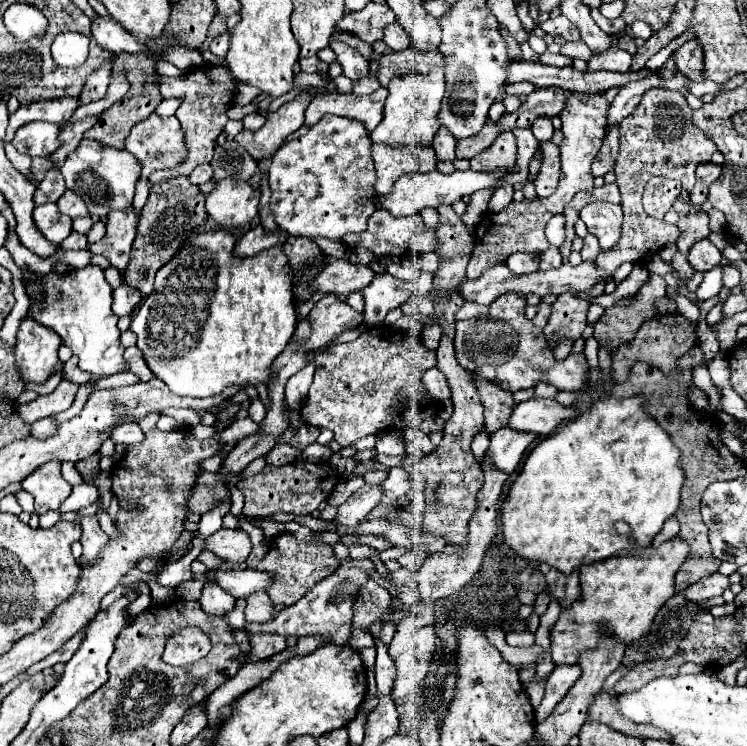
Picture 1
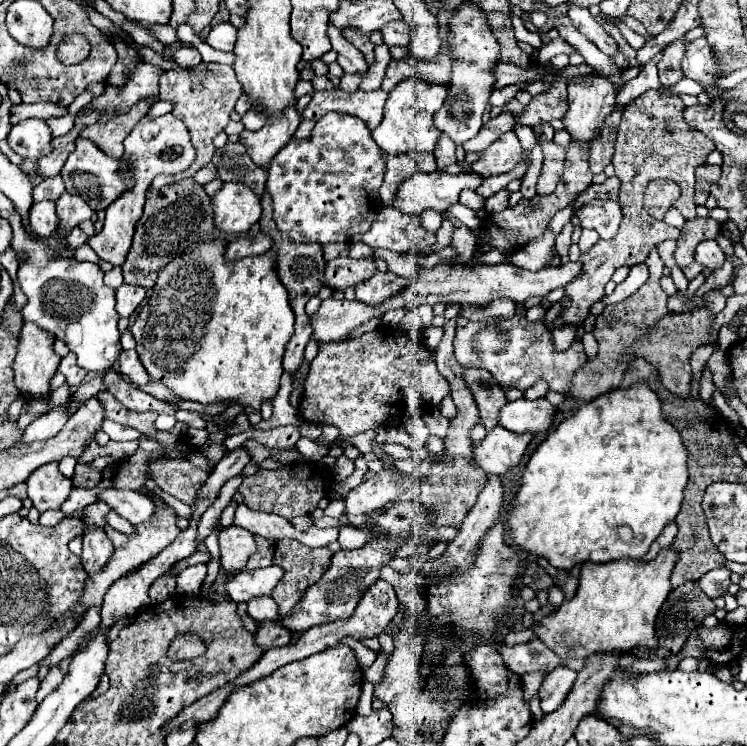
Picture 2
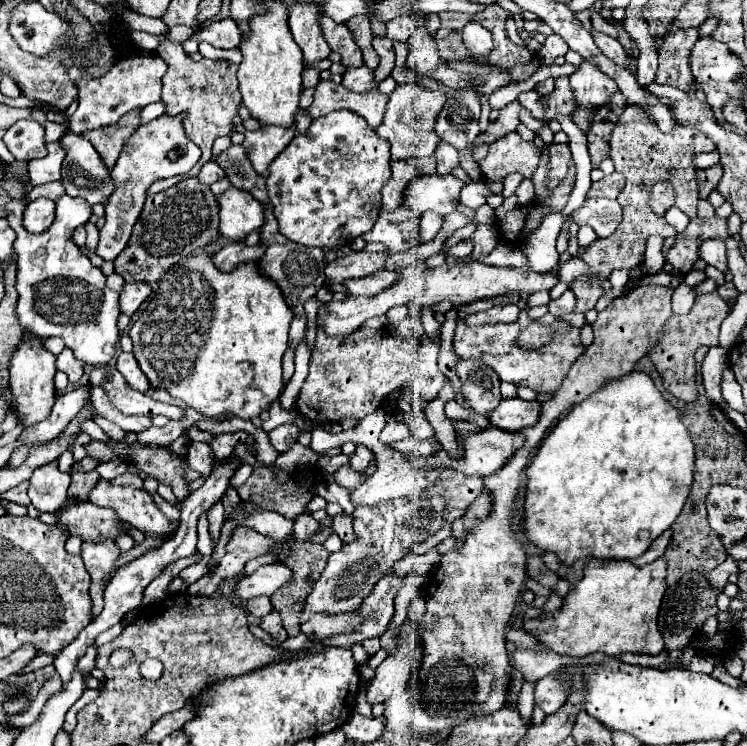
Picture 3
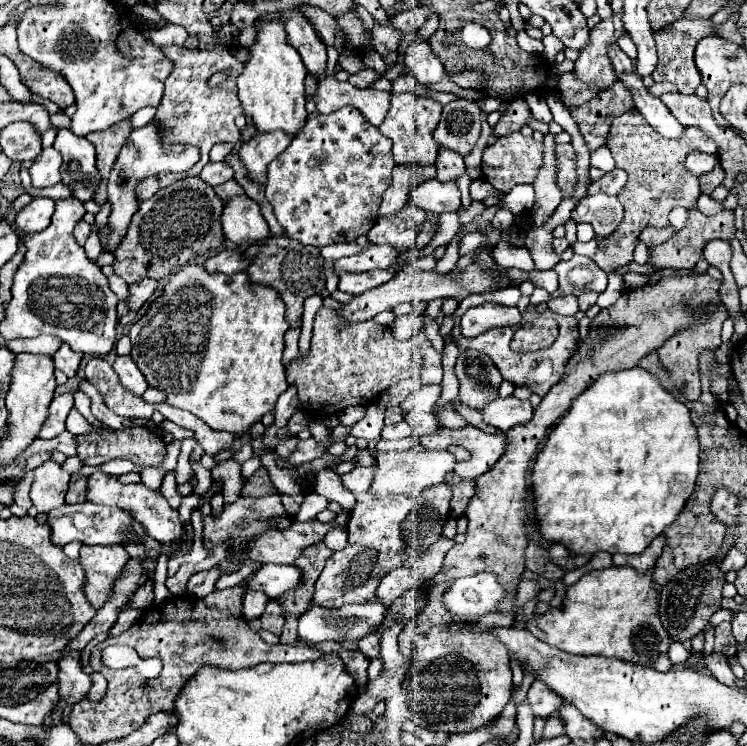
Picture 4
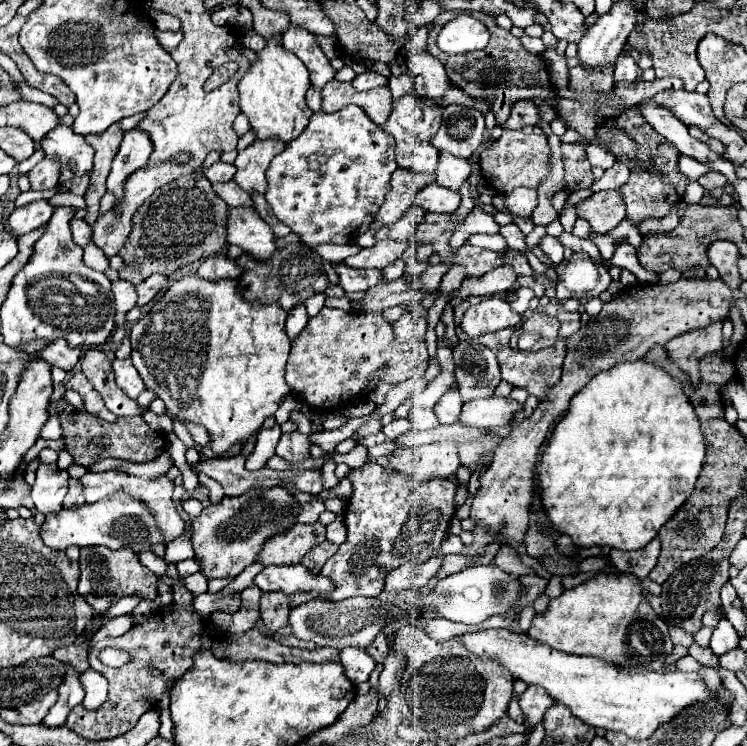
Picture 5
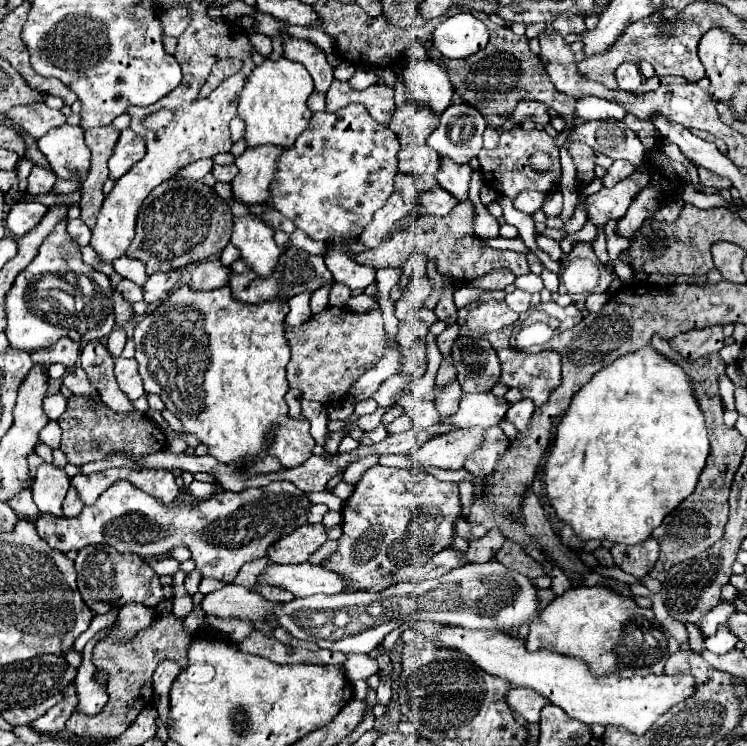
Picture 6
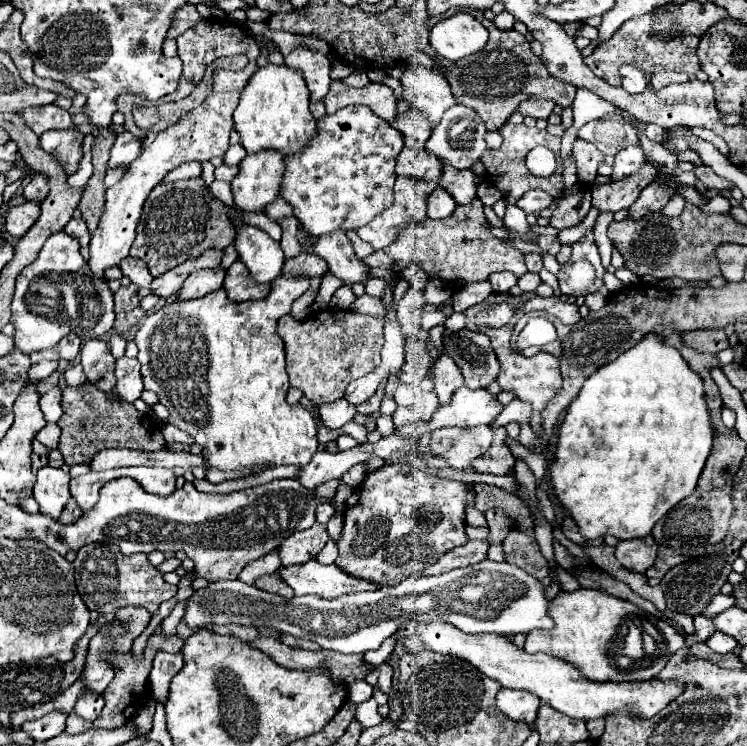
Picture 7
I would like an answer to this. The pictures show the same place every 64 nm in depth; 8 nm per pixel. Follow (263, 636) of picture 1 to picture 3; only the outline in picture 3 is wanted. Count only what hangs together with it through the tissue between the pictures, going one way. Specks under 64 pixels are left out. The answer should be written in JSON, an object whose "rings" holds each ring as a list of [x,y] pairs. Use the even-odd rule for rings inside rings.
{"rings":[[[270,610],[266,616],[262,616],[262,620],[260,620],[260,628],[266,630],[268,634],[272,634],[276,640],[284,642],[284,640],[288,638],[288,634],[286,634],[286,630],[282,628],[280,622],[282,622],[282,620],[280,620],[280,614],[278,614],[276,610]]]}

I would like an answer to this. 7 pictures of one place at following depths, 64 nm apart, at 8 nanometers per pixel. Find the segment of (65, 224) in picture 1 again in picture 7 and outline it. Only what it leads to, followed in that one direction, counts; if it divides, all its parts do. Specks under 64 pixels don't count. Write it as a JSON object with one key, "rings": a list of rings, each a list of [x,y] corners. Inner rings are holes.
{"rings":[[[22,202],[20,206],[14,206],[8,210],[4,228],[12,238],[20,238],[32,228],[32,224],[38,220],[38,216],[40,216],[38,202]]]}

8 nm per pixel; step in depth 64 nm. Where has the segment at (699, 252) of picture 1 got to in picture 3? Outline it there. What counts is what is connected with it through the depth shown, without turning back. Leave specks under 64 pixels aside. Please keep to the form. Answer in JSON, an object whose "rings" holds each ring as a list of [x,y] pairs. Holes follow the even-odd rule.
{"rings":[[[706,240],[704,244],[700,244],[700,258],[722,272],[728,270],[726,244],[722,240]]]}

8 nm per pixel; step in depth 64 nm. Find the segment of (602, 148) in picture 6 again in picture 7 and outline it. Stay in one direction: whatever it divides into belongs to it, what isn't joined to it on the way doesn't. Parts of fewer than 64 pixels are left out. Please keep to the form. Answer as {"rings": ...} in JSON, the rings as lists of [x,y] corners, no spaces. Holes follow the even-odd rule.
{"rings":[[[608,114],[604,118],[584,124],[578,130],[578,138],[592,142],[606,156],[616,156],[622,148],[632,146],[632,144],[640,144],[638,134],[618,114]]]}

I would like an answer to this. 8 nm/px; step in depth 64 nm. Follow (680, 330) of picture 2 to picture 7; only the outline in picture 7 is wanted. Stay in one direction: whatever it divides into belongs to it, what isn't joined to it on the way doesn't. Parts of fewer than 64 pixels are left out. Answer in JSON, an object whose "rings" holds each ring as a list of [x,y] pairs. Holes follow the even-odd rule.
{"rings":[[[692,330],[692,332],[686,332],[682,338],[696,352],[718,354],[720,350],[730,348],[730,342],[724,330]]]}

